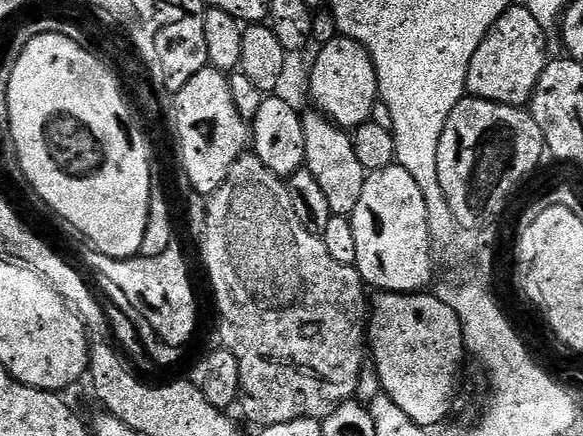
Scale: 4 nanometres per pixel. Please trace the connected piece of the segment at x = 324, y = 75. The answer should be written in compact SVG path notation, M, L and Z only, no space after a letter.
M340 35L316 51L317 58L314 59L313 70L309 73L309 93L317 104L314 106L342 129L358 129L364 121L370 120L372 108L379 100L377 72L369 52L359 42Z

